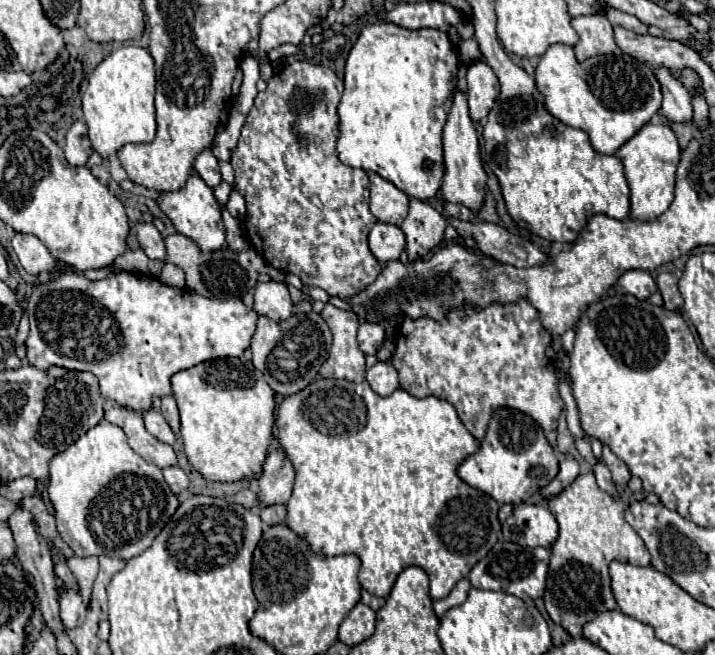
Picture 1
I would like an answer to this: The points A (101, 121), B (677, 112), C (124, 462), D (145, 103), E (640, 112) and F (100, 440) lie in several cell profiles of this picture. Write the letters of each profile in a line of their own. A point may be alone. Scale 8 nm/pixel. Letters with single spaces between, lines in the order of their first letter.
A D
B
C F
E

